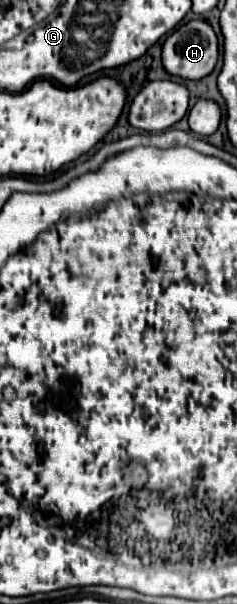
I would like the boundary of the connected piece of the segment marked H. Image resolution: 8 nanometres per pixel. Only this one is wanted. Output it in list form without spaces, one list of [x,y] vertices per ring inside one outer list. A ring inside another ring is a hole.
[[[194,19],[180,25],[164,43],[162,47],[162,63],[170,75],[178,75],[184,79],[202,79],[212,73],[218,63],[218,37],[208,21]]]

